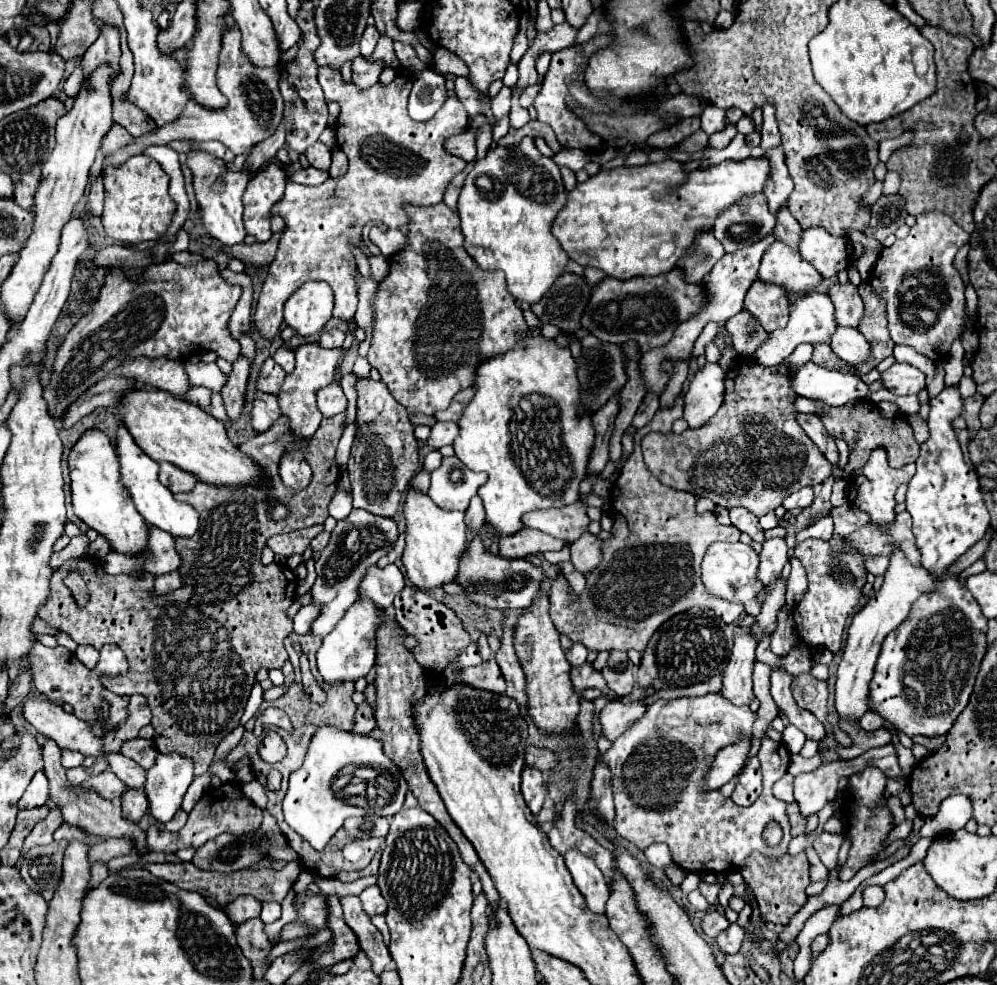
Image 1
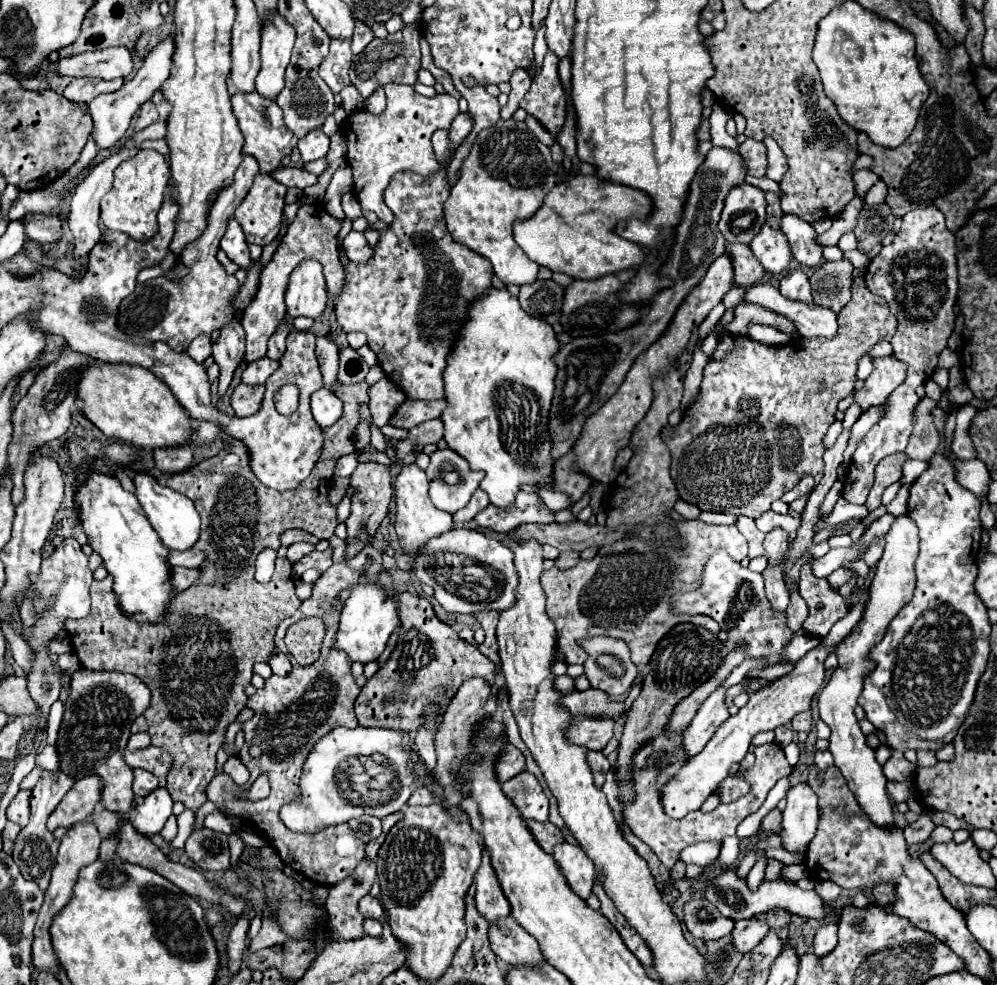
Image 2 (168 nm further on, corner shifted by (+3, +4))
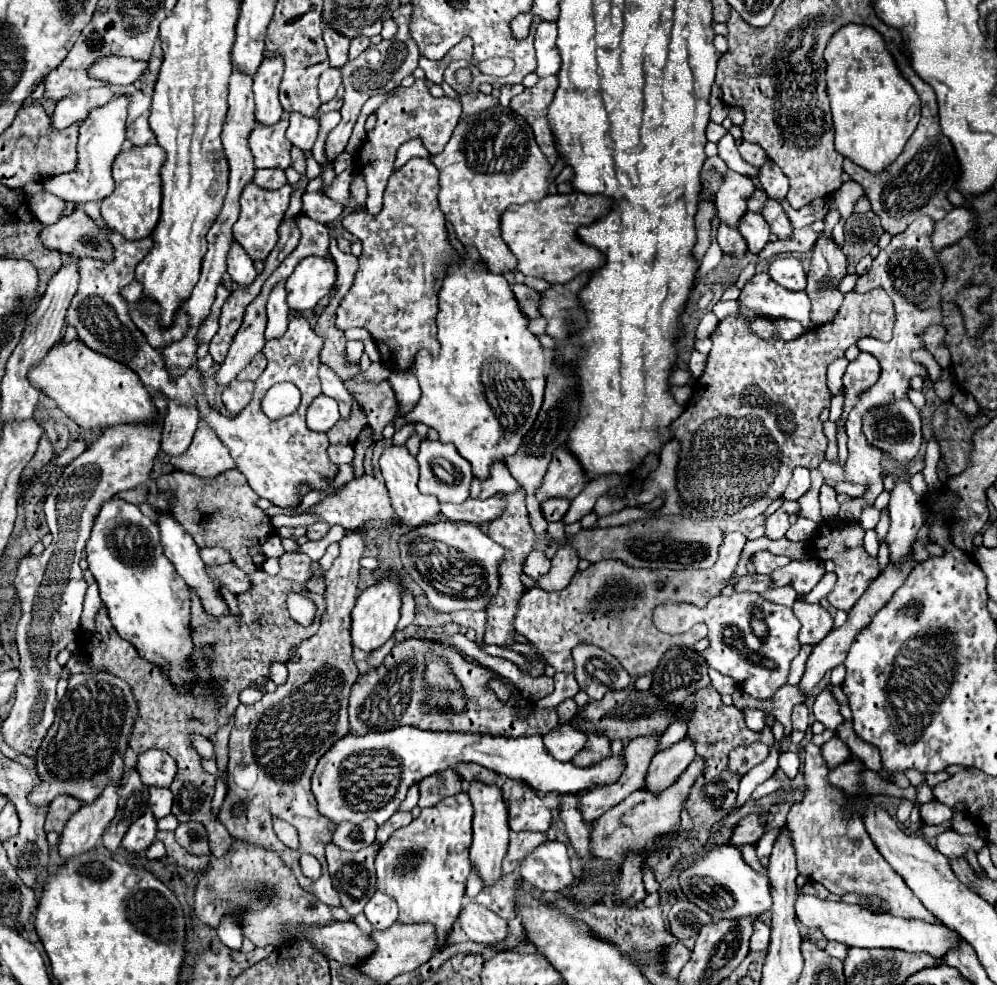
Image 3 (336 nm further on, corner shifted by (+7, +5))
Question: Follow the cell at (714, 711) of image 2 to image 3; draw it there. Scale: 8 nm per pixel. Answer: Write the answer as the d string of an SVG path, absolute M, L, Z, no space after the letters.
M680 740L668 752L658 752L648 768L646 780L644 780L644 790L652 794L660 794L666 790L672 782L678 780L678 776L688 768L688 764L694 760L694 742L692 740Z

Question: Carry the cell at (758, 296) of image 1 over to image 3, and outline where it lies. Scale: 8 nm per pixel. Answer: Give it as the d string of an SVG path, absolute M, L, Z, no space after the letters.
M724 222L718 228L718 242L724 254L732 254L736 258L742 258L746 254L746 240L740 236L736 228L730 228Z

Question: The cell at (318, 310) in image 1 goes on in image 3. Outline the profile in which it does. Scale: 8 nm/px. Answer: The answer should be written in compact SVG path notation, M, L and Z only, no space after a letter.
M308 256L304 258L286 280L288 306L296 312L316 308L318 300L324 298L336 282L336 264L330 256Z

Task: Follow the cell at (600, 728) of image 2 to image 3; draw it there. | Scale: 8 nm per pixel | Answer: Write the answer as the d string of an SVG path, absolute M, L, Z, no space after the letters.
M560 724L552 732L544 736L544 748L562 762L570 762L576 752L580 752L586 744L586 734L568 726Z

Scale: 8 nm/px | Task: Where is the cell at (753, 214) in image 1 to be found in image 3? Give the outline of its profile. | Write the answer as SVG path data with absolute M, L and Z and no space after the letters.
M728 170L724 174L722 186L716 192L716 206L718 206L720 220L732 228L738 228L738 220L748 210L746 200L752 196L754 190L756 190L756 186L748 176Z

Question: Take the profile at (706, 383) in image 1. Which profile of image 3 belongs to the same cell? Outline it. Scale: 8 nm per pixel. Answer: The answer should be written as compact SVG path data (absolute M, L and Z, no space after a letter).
M706 312L706 314L704 314L704 318L700 320L698 328L696 328L696 338L698 338L698 340L708 338L708 336L714 332L716 324L718 324L718 318L716 318L712 312Z

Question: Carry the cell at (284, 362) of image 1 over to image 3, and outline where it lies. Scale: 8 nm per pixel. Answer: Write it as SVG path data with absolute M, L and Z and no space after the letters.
M284 282L276 284L270 292L268 304L266 304L266 312L268 312L268 326L266 326L266 340L278 338L286 332L288 326L288 304L286 304L286 290L284 290Z

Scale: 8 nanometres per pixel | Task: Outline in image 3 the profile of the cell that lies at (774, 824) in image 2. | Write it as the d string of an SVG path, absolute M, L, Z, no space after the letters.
M748 814L746 818L742 818L732 836L730 836L730 844L732 846L742 846L742 844L756 844L764 834L764 826L758 822L756 814Z

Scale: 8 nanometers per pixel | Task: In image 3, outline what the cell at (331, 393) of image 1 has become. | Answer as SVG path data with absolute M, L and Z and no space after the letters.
M318 396L306 414L306 424L314 432L328 432L336 422L340 420L338 404L336 400L330 400L328 396Z

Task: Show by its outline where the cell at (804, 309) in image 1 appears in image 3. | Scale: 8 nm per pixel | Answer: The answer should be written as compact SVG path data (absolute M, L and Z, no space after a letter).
M794 256L776 258L770 264L768 274L772 276L774 282L782 284L788 290L804 290L806 288L806 272L802 268L802 262Z

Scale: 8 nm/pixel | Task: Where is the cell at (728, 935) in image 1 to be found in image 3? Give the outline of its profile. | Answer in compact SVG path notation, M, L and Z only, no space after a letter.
M756 920L754 934L750 940L750 950L766 950L768 948L768 932L770 932L770 928L762 920Z

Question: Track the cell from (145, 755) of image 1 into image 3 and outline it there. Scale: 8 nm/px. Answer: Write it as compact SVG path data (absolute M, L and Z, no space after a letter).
M146 750L138 756L136 770L146 786L168 788L176 776L176 762L162 750Z

